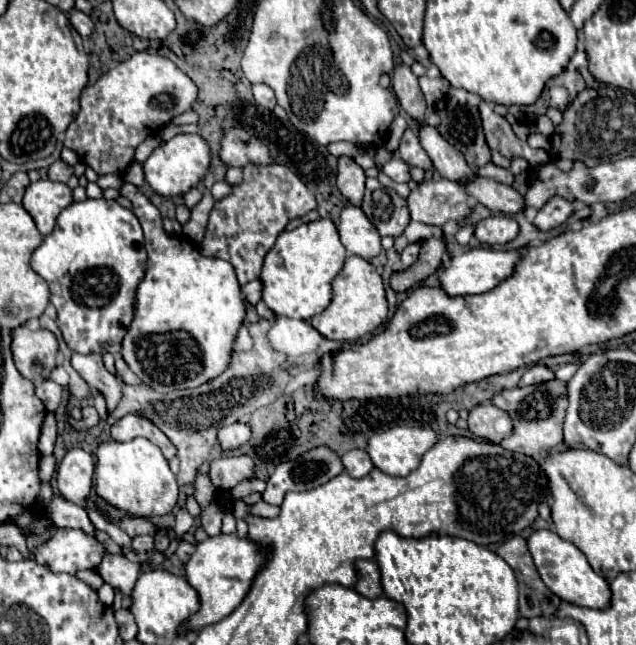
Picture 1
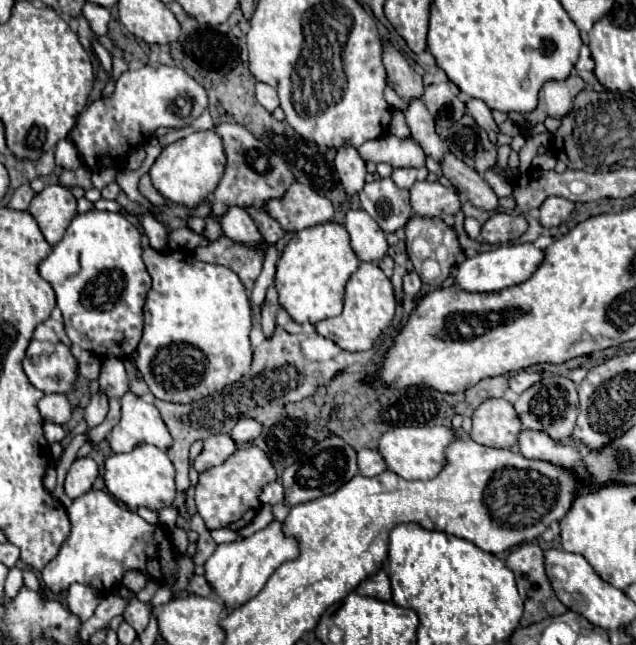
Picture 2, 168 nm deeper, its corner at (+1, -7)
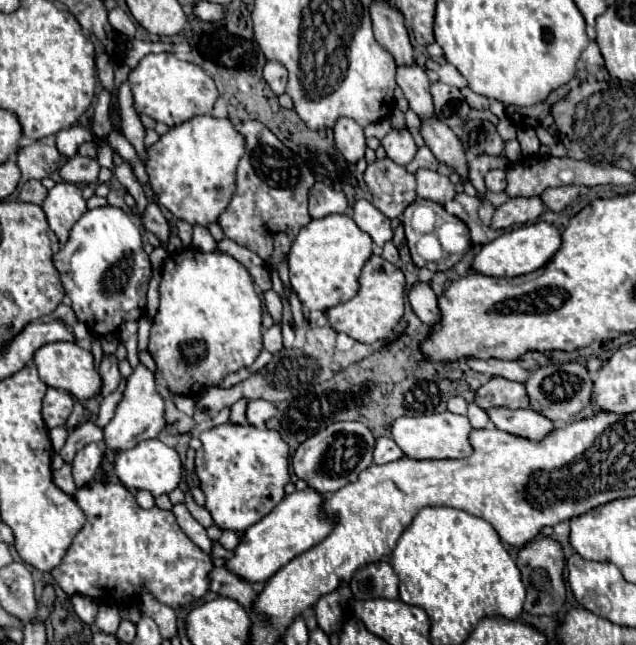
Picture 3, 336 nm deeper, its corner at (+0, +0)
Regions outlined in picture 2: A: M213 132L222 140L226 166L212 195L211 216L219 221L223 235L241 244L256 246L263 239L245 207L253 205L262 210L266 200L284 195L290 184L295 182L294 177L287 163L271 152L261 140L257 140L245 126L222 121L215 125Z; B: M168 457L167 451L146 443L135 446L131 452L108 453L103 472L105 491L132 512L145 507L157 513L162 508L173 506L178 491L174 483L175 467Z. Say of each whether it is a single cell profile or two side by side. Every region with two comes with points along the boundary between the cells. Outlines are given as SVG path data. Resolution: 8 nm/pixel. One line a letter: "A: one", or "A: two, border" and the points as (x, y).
A: two, border (244, 207), (236, 203), (230, 204), (219, 215), (219, 220)
B: one

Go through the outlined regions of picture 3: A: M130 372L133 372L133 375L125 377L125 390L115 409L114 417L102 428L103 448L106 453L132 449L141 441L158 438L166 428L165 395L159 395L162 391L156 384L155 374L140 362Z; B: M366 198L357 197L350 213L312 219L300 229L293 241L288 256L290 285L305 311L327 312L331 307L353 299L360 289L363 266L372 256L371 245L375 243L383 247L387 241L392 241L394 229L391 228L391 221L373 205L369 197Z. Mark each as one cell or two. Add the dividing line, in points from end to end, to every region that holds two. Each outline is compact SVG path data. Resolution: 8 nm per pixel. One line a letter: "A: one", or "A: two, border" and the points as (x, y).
A: one
B: two, border (350, 212), (352, 220), (370, 237), (373, 243)

